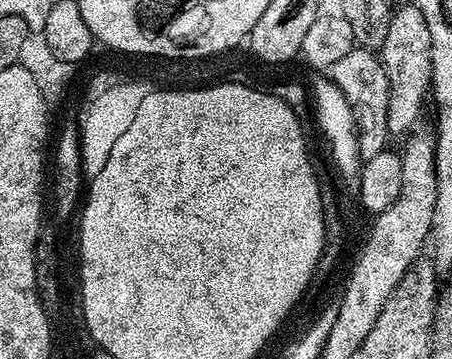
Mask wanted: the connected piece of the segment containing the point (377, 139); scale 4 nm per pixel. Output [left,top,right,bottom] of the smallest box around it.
[327,48,391,159]

